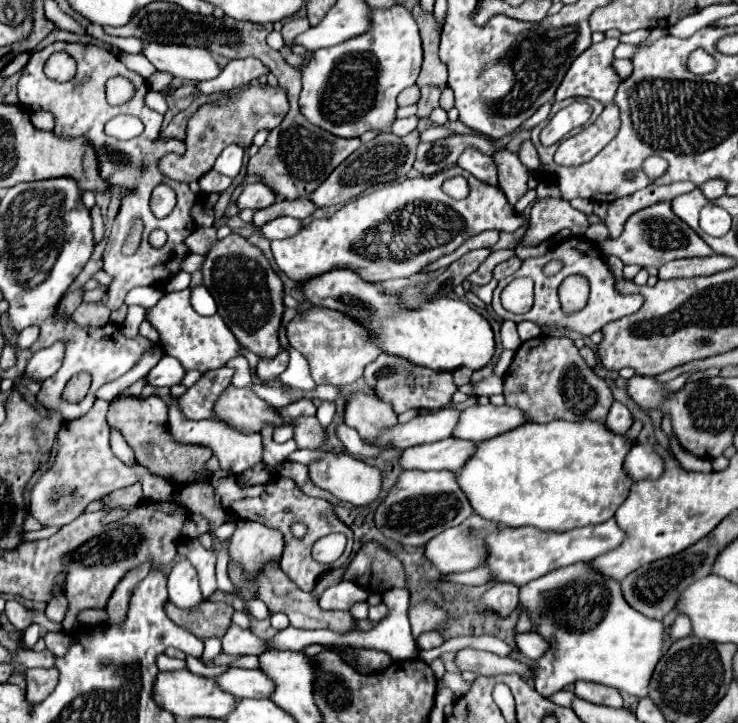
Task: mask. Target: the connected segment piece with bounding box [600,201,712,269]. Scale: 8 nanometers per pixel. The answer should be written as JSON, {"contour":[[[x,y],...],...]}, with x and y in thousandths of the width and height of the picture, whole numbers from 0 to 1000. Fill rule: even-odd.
{"contour":[[[897,278],[881,286],[873,286],[851,300],[846,320],[837,331],[824,331],[813,336],[818,353],[837,355],[846,367],[864,367],[864,369],[897,369],[905,361],[927,358],[927,355],[954,355],[965,353],[965,344],[951,333],[951,328],[938,320],[921,300],[913,297],[911,281]]]}

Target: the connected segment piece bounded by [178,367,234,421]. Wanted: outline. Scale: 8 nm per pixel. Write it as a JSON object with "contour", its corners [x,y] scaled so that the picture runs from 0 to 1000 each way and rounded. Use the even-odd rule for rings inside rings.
{"contour":[[[309,508],[287,510],[274,516],[274,521],[241,552],[241,563],[252,580],[285,580],[293,552],[312,533],[317,513]]]}

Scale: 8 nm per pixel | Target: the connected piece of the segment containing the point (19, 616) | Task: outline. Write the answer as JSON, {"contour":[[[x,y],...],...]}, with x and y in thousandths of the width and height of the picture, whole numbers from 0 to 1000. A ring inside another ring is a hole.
{"contour":[[[11,830],[7,837],[7,848],[16,864],[26,873],[33,873],[39,864],[54,864],[57,874],[84,874],[83,862],[72,862],[61,851],[60,844],[41,842],[22,830]]]}

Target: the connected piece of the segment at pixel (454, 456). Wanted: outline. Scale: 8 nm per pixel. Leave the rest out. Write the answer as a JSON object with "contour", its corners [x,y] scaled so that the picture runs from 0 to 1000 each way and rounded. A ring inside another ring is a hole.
{"contour":[[[599,607],[577,615],[550,618],[542,629],[545,649],[566,649],[566,651],[585,651],[585,649],[607,649],[623,651],[623,643],[631,640],[634,627],[640,627],[642,613],[629,613],[626,607]]]}

